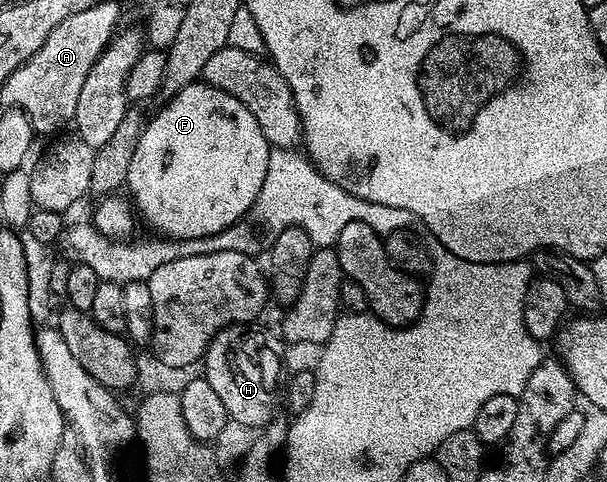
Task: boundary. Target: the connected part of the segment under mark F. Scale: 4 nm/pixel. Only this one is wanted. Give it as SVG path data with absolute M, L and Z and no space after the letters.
M204 82L189 84L164 103L146 123L139 146L135 146L131 170L127 170L127 192L133 195L131 200L140 219L145 219L158 237L173 240L217 235L252 213L267 175L271 146L251 110L239 98L231 98L231 94L215 86Z

